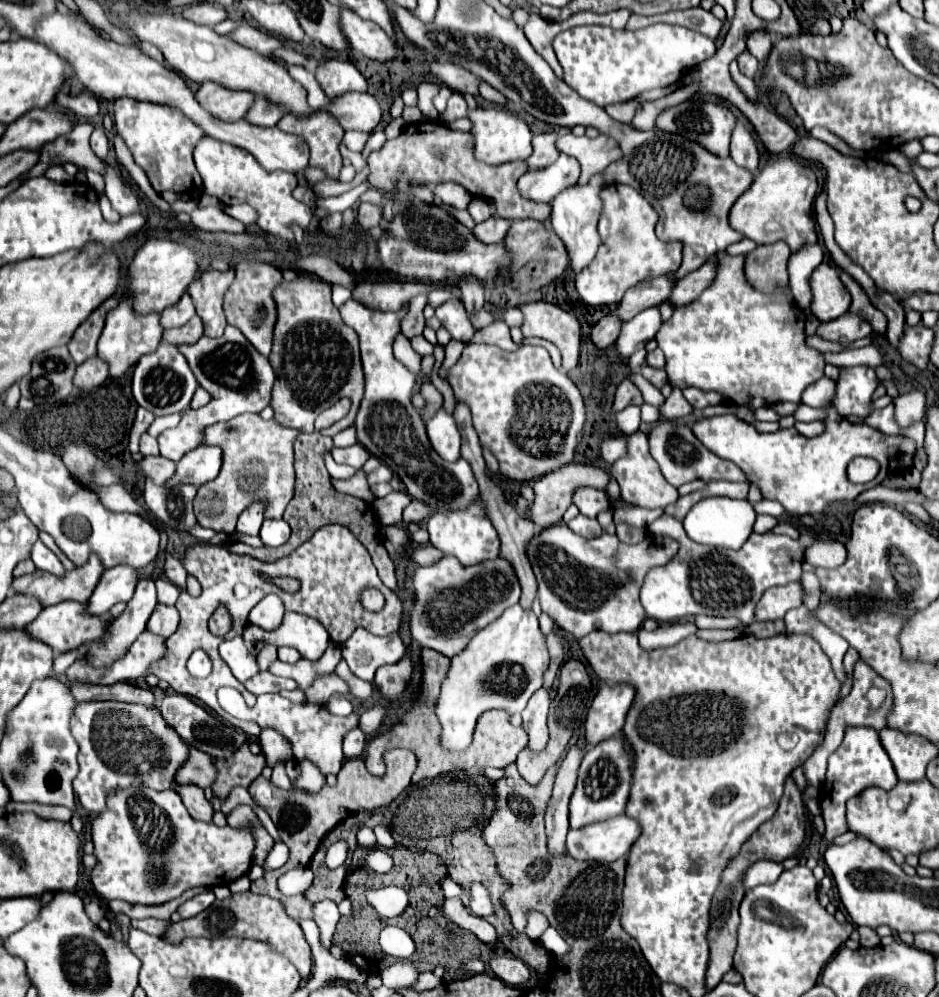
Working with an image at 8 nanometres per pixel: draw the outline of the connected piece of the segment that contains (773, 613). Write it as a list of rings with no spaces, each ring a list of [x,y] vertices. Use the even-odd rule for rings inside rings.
[[[788,584],[788,586],[774,586],[764,592],[762,600],[756,606],[756,620],[780,620],[784,614],[792,608],[798,608],[802,604],[802,586],[800,584]]]

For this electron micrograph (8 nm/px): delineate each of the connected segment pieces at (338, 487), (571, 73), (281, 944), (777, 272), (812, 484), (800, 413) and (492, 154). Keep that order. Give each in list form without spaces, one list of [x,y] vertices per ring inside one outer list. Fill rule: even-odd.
[[[362,468],[352,478],[348,478],[348,480],[336,480],[336,478],[332,478],[332,484],[334,484],[334,490],[336,492],[346,492],[346,494],[352,494],[352,496],[362,498],[362,500],[366,500],[370,496],[374,500],[374,496],[368,494],[366,472]]]
[[[654,24],[642,30],[612,30],[608,26],[578,26],[554,38],[554,52],[564,70],[564,82],[600,108],[632,100],[644,90],[670,86],[716,52],[716,44],[684,26]]]
[[[244,892],[244,894],[232,894],[226,900],[216,900],[208,910],[200,912],[198,916],[172,924],[164,938],[168,942],[180,942],[182,938],[188,938],[188,936],[192,936],[192,938],[238,936],[238,938],[262,940],[262,942],[268,942],[274,948],[278,948],[278,952],[282,952],[284,956],[288,956],[290,962],[296,966],[296,970],[304,978],[308,978],[312,972],[312,954],[310,954],[310,946],[304,938],[300,924],[286,914],[284,904],[280,900],[274,900],[270,896],[266,898],[266,896],[258,896],[252,892]]]
[[[782,240],[758,246],[746,256],[746,278],[762,292],[772,292],[778,284],[788,288],[790,254],[792,250]]]
[[[738,406],[734,414],[712,416],[694,422],[692,432],[710,452],[728,462],[734,462],[748,476],[750,484],[762,492],[762,498],[778,500],[790,516],[818,514],[834,500],[854,500],[864,490],[882,484],[888,474],[912,466],[914,442],[910,438],[886,436],[866,424],[850,424],[834,410],[828,412],[828,418],[824,420],[826,432],[818,438],[806,438],[796,428],[782,428],[778,432],[766,434],[750,426],[754,422],[754,412],[750,408]],[[856,456],[872,456],[880,462],[880,472],[872,482],[848,482],[846,466]]]
[[[800,404],[800,408],[794,412],[794,418],[800,422],[812,422],[812,420],[824,420],[826,408],[810,408],[806,404]]]
[[[476,108],[470,110],[470,120],[474,122],[472,134],[476,138],[476,158],[486,164],[504,164],[512,160],[526,160],[532,154],[532,130],[516,114],[506,108]]]

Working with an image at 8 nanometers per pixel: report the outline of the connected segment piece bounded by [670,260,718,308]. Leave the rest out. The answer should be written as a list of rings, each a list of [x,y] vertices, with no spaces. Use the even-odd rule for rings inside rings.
[[[708,260],[704,266],[700,266],[692,274],[688,274],[686,278],[680,278],[672,290],[672,296],[670,296],[674,306],[678,308],[678,306],[684,306],[684,304],[696,300],[714,282],[716,270],[718,270],[718,262]]]

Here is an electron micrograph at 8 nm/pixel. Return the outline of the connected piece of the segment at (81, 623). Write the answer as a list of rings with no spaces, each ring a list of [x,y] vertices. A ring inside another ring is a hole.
[[[62,602],[62,604],[54,604],[54,606],[46,606],[40,616],[28,624],[28,634],[48,646],[54,648],[54,652],[66,652],[66,650],[74,650],[82,644],[90,644],[92,640],[98,640],[104,630],[108,628],[110,616],[94,616],[88,614],[88,604],[80,604],[80,602]]]

